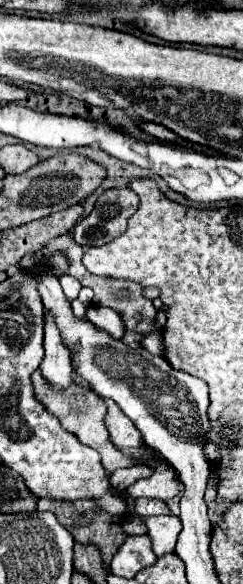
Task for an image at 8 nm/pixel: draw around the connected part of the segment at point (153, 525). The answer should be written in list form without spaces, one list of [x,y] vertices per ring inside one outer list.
[[[148,516],[144,518],[144,524],[148,526],[148,536],[152,540],[152,548],[156,558],[174,552],[176,538],[182,530],[182,522],[178,516]]]

